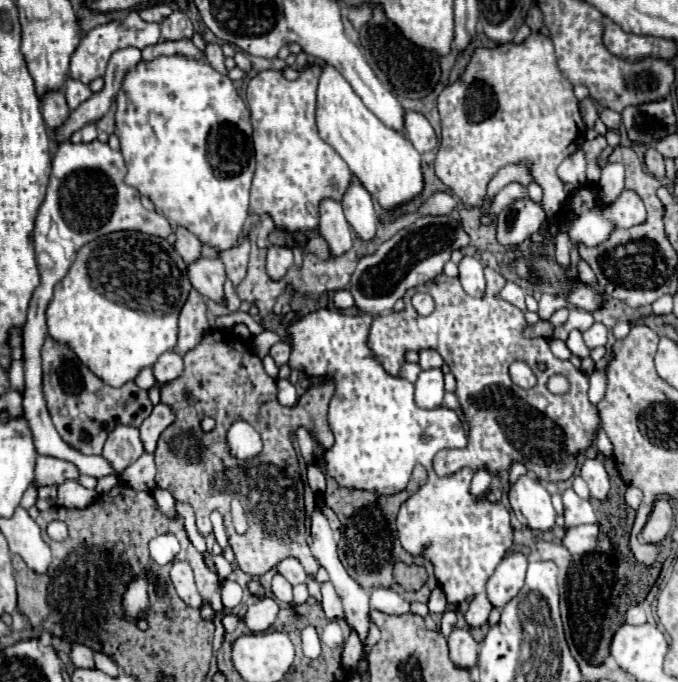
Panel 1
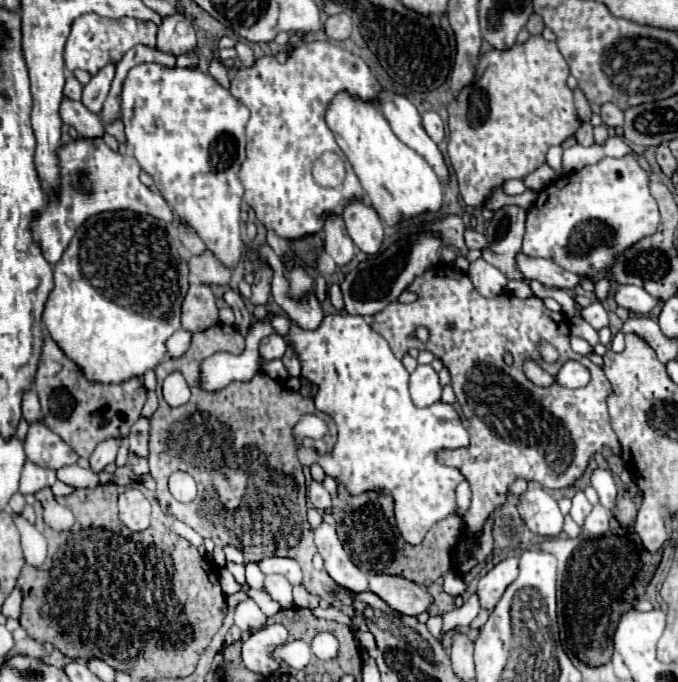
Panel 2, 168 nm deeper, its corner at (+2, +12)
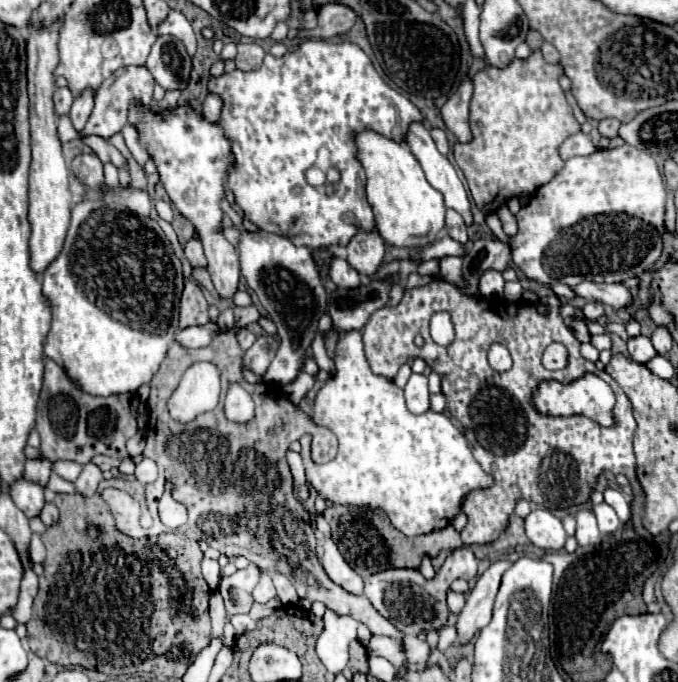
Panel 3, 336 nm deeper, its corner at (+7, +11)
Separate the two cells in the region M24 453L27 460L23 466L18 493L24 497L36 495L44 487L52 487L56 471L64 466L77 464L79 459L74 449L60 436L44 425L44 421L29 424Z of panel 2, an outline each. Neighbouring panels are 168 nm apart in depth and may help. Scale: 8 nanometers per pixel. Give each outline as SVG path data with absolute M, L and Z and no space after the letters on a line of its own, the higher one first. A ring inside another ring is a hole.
M44 421L29 426L23 446L30 463L55 471L67 465L77 464L79 456L75 455L74 449L50 431Z
M26 460L19 481L18 493L24 497L36 495L44 487L52 487L56 483L56 471L50 468L39 467L38 464Z

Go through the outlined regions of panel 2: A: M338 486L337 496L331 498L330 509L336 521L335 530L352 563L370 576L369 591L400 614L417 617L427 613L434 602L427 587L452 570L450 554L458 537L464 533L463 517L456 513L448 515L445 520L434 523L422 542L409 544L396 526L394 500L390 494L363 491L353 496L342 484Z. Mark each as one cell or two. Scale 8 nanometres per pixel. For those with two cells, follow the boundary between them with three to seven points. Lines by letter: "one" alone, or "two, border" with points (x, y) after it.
A: two, border (370, 576), (375, 573), (401, 575), (426, 587)

